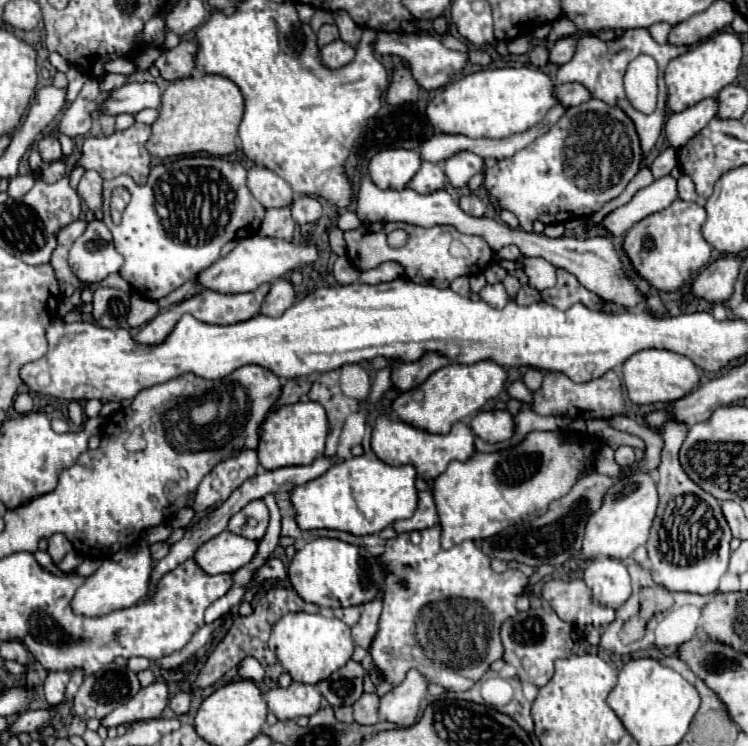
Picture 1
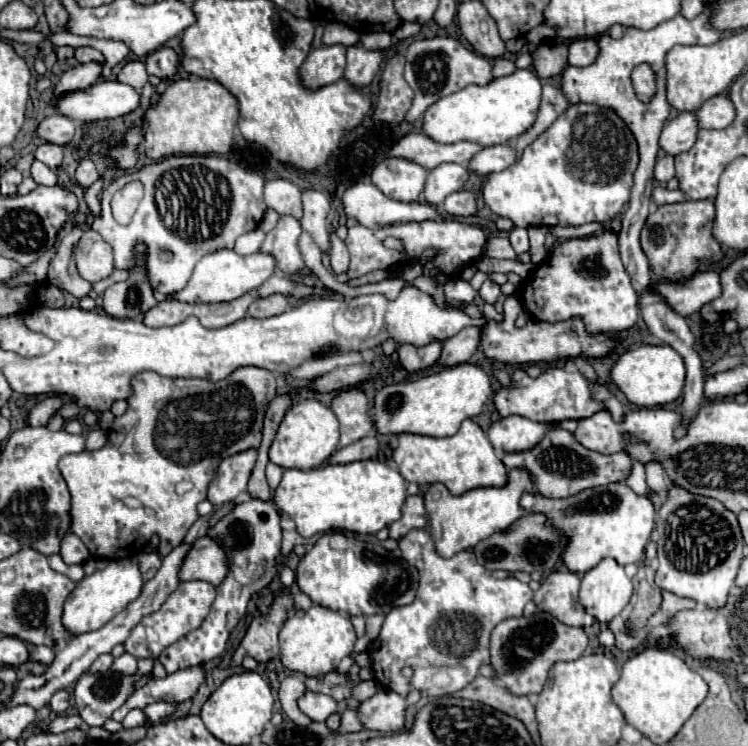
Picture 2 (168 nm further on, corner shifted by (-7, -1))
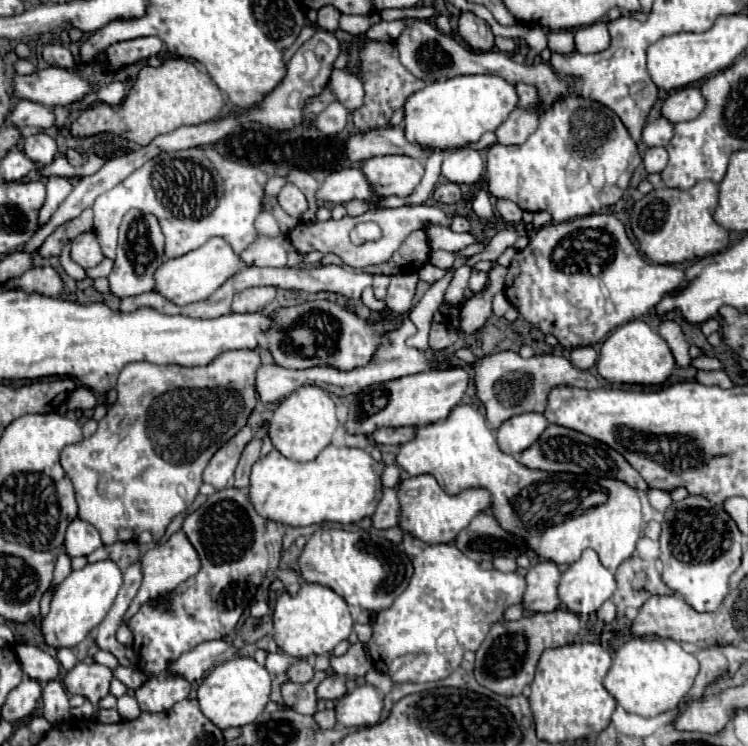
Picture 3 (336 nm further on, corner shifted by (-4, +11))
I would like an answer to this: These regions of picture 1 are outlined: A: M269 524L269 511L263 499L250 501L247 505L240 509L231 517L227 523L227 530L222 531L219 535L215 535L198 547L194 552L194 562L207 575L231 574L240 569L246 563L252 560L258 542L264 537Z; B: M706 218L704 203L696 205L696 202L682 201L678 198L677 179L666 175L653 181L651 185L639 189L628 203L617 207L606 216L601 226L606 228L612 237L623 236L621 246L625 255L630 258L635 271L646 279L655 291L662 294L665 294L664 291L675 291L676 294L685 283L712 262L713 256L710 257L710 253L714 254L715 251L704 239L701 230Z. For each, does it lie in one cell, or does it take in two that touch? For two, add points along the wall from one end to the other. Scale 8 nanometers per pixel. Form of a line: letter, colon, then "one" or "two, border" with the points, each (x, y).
A: two, border (227, 530), (242, 537), (257, 542)
B: two, border (678, 198), (674, 199), (663, 209), (652, 212), (638, 220), (622, 235)

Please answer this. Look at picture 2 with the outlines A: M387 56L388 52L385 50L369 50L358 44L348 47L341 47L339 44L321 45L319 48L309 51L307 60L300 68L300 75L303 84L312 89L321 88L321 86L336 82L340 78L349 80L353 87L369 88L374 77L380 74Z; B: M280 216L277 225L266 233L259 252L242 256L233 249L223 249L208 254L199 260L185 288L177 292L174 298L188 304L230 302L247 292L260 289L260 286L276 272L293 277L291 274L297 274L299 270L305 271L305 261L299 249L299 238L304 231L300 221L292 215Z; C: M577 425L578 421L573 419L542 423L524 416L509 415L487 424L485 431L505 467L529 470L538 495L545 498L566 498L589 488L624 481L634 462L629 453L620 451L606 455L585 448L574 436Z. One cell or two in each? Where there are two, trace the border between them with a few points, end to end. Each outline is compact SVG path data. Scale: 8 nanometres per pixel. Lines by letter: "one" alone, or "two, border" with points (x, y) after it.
A: two, border (346, 47), (345, 62), (344, 77)
B: two, border (260, 251), (268, 252), (274, 257), (278, 271)
C: two, border (573, 433), (562, 427), (552, 426), (531, 447), (521, 451), (505, 451), (497, 454)

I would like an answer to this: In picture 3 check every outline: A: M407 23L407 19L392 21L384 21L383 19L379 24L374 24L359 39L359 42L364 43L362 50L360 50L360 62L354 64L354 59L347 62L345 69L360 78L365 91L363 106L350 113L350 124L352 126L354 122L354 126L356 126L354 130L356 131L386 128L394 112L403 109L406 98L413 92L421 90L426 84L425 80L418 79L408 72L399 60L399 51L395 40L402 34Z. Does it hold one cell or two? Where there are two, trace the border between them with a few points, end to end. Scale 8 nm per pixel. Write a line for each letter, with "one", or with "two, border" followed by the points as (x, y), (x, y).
A: two, border (363, 37), (392, 40), (394, 42)

